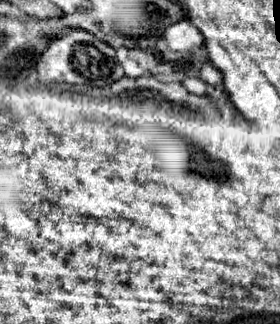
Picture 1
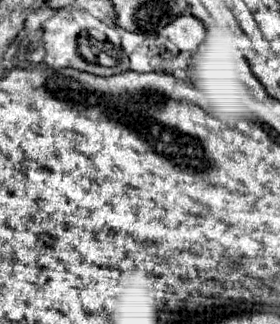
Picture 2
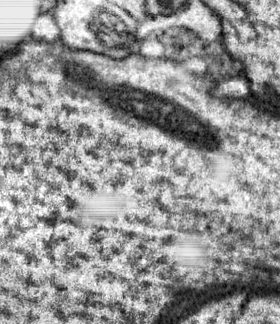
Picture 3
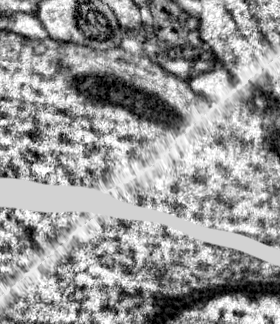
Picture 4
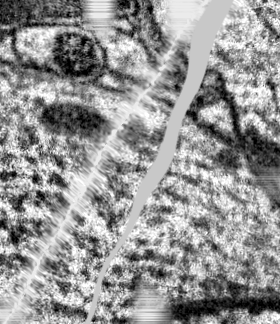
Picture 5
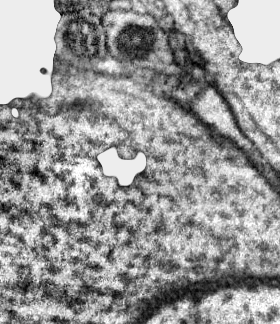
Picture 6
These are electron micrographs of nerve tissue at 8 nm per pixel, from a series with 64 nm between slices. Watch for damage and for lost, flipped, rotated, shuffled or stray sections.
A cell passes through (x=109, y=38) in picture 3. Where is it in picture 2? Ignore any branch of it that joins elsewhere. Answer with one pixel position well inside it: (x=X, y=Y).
(x=73, y=40)

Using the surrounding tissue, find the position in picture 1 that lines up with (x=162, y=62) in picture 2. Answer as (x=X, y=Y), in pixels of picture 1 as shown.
(x=154, y=69)

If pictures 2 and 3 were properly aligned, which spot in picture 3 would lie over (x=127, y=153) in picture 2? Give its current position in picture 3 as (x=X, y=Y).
(x=143, y=139)

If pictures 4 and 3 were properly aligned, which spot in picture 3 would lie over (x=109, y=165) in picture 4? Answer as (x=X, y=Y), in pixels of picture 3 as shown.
(x=118, y=168)

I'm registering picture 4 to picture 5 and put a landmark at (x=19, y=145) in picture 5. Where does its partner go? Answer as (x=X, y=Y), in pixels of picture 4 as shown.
(x=36, y=112)

